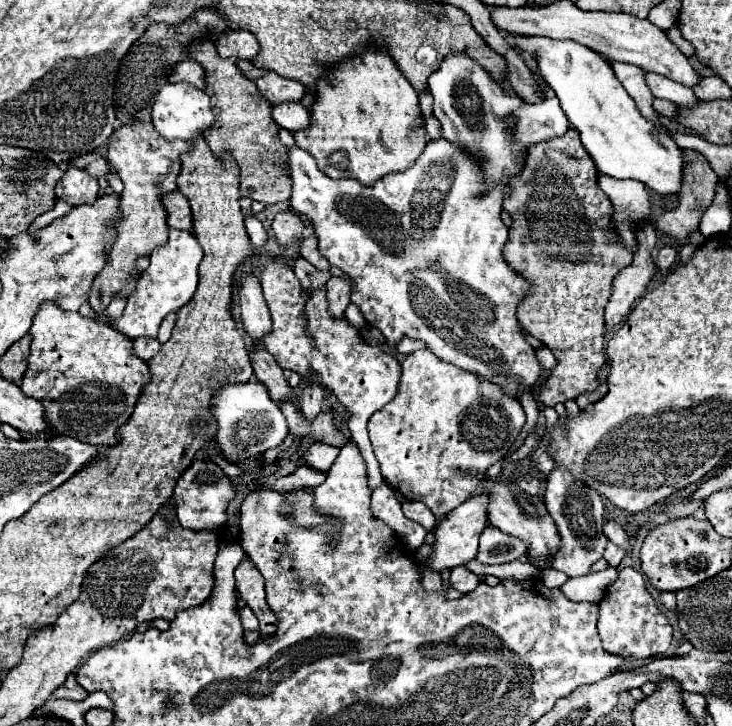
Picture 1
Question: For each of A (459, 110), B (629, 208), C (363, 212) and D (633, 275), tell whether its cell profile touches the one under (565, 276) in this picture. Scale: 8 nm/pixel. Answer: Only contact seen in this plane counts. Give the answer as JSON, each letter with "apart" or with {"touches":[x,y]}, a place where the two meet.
{"A":{"touches":[530,147]},"B":{"touches":[613,215]},"C":{"touches":[516,274]},"D":{"touches":[611,290]}}

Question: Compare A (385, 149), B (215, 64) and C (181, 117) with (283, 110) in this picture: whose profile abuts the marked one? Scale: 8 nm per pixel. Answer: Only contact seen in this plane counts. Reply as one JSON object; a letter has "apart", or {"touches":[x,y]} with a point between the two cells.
{"A":{"touches":[308,123]},"B":{"touches":[272,119]},"C":"apart"}

